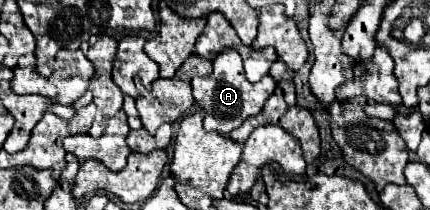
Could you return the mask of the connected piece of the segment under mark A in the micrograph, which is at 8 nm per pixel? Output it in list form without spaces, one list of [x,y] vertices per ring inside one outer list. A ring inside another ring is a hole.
[[[225,48],[213,60],[213,74],[209,74],[205,78],[193,78],[191,80],[193,98],[205,110],[203,124],[209,128],[209,132],[219,132],[223,136],[229,136],[231,130],[239,128],[239,124],[243,124],[245,118],[259,114],[259,110],[263,108],[265,100],[271,96],[275,86],[277,84],[275,84],[275,80],[269,74],[257,84],[247,82],[245,76],[243,76],[241,56],[235,50],[231,50],[231,48]]]

